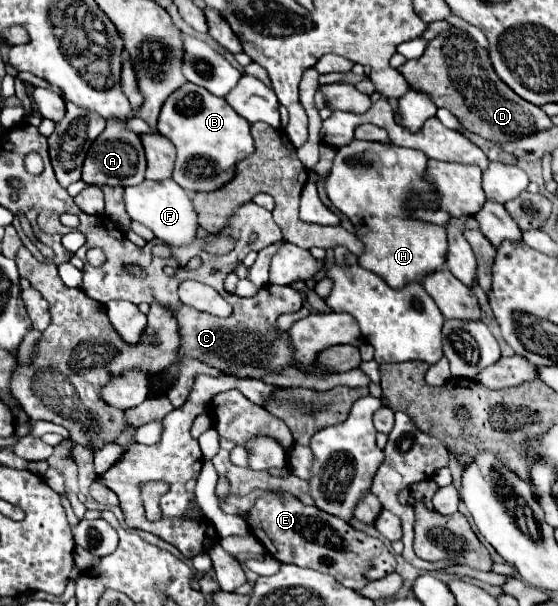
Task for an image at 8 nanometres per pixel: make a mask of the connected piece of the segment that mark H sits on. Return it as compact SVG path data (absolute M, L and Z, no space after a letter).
M355 139L349 147L337 149L331 173L325 181L331 203L349 217L355 227L355 235L365 245L359 265L377 273L389 287L395 289L445 265L445 227L413 217L411 199L419 199L425 209L439 209L435 203L437 193L425 181L425 171L427 157L421 151L403 149L397 145L381 147L381 143L365 143Z

